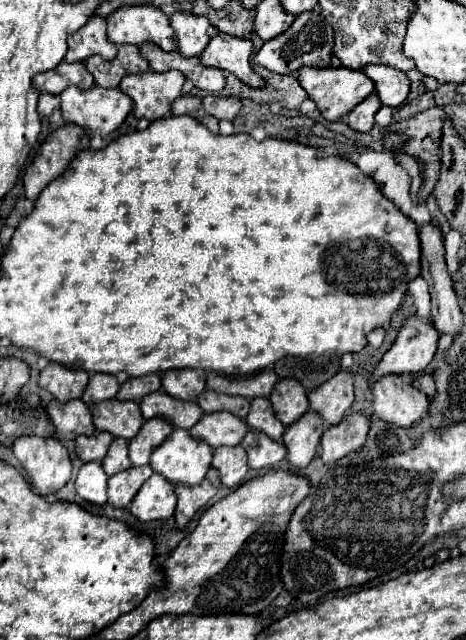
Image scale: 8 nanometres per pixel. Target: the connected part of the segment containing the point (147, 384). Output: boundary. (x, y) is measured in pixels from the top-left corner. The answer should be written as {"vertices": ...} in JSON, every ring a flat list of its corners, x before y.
{"vertices":[[151,373,147,377,137,377,137,379,127,379,119,393,117,399,119,401,141,401,145,395,153,393,161,389,161,377,157,373]]}

